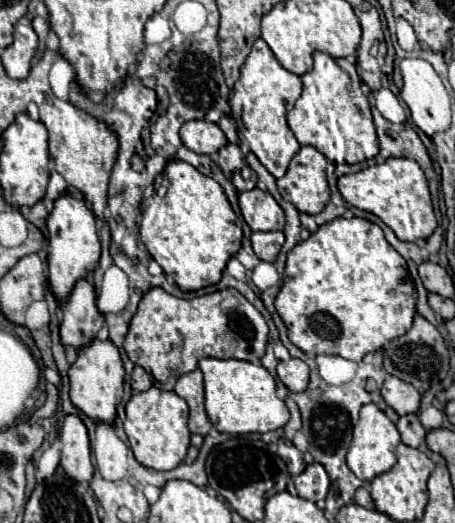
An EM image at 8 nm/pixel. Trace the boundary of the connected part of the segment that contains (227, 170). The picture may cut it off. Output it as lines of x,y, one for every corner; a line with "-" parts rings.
232,143
226,145
226,147
222,147
222,149
214,155
214,163
220,165
220,169
224,171
226,177
232,177
234,171
240,171
240,169
246,165
240,147
238,147
238,145
232,145

